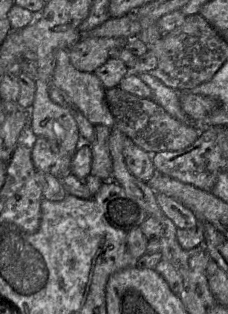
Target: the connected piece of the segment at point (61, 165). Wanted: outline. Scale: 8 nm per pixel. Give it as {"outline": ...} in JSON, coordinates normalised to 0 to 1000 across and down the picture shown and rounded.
{"outline":[[[162,436],[132,443],[136,503],[162,545],[215,551],[272,567],[307,551],[320,497],[259,497],[237,487],[206,443]]]}

